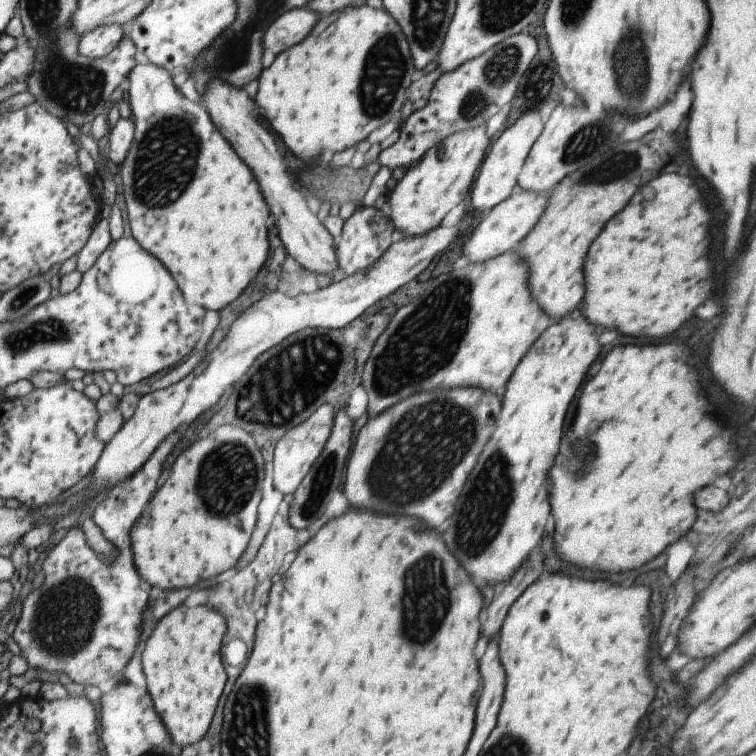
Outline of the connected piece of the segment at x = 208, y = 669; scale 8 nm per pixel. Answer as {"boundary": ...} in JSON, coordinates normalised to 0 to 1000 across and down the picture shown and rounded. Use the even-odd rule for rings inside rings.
{"boundary":[[[237,800],[213,819],[208,833],[193,847],[188,862],[189,884],[194,890],[194,902],[200,905],[200,921],[205,921],[205,934],[214,947],[226,976],[241,991],[253,983],[265,980],[282,958],[284,939],[295,921],[302,901],[302,889],[295,881],[292,857],[300,839],[300,816],[287,806],[270,800],[251,803]]]}

